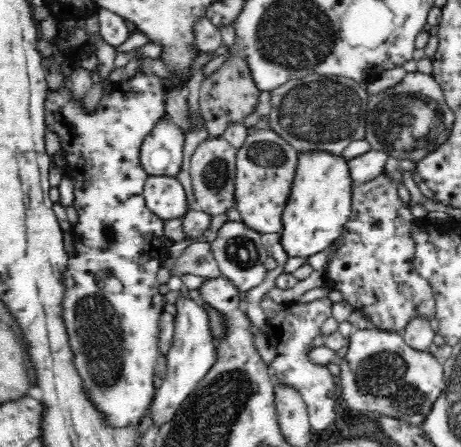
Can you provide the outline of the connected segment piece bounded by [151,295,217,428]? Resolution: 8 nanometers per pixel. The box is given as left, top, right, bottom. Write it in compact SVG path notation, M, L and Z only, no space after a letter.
M182 295L175 303L176 315L174 316L174 336L170 352L164 357L167 363L167 373L162 384L155 390L151 402L151 418L153 424L163 425L175 418L181 404L188 395L198 386L198 383L206 376L217 358L216 340L210 331L210 317L206 309L200 306L196 300Z

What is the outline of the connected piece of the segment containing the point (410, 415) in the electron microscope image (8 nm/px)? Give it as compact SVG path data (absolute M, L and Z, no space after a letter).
M375 327L353 330L349 336L346 356L339 362L339 381L342 398L349 408L378 412L380 416L394 417L408 424L421 427L433 404L445 387L444 367L430 352L412 349L403 341L400 332L378 330Z

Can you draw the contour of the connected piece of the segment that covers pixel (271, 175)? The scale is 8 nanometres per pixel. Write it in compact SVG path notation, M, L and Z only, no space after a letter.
M270 128L250 130L235 160L235 203L243 224L259 234L283 229L282 214L291 195L299 153Z

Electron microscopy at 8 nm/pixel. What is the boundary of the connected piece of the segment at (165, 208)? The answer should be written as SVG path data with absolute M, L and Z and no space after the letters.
M148 175L143 195L148 209L160 219L181 219L190 210L184 186L173 176Z

